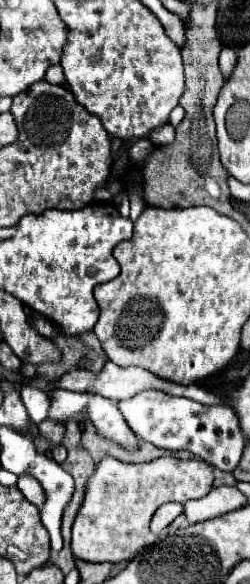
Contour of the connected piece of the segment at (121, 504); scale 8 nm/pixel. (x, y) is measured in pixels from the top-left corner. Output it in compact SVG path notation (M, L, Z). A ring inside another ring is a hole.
M104 456L92 476L86 482L84 502L76 514L72 526L72 552L84 562L110 562L132 558L144 546L144 536L148 534L148 524L162 504L166 502L188 502L192 498L202 498L210 492L214 482L214 466L190 458L178 460L172 456L162 456L152 462L130 464L114 456Z

